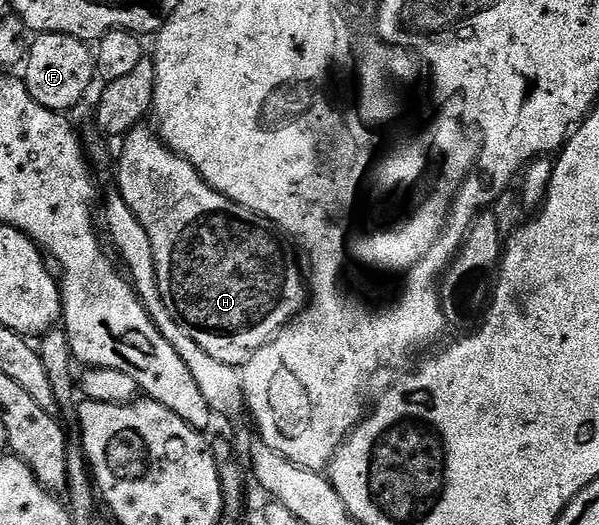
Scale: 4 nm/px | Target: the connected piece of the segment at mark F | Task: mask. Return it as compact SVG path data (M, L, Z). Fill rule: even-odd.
M59 33L38 34L37 39L28 44L27 54L23 60L23 68L25 67L25 75L23 74L23 82L25 88L31 93L31 97L35 101L39 101L39 105L43 105L52 111L69 113L69 110L84 97L89 91L89 86L95 83L95 55L91 50L90 44L83 39L76 39L70 35L60 35Z

